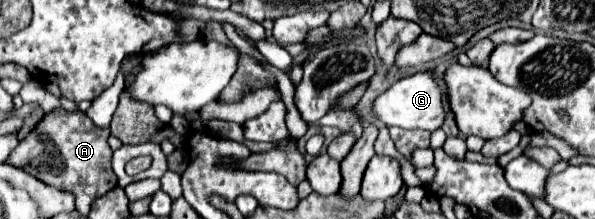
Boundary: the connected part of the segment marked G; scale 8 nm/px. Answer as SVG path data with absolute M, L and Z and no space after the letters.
M416 72L412 76L406 76L398 80L390 90L386 90L382 96L376 98L374 102L376 116L386 124L386 126L398 126L406 130L428 130L434 132L436 128L442 126L446 112L442 106L442 88L436 82L432 72Z

